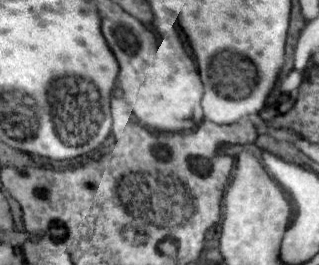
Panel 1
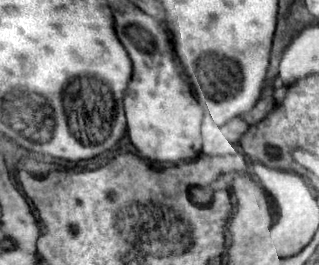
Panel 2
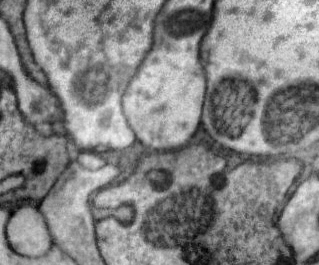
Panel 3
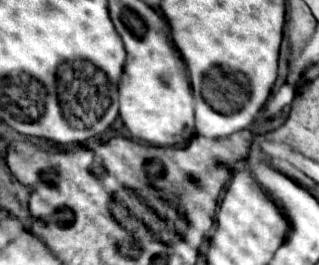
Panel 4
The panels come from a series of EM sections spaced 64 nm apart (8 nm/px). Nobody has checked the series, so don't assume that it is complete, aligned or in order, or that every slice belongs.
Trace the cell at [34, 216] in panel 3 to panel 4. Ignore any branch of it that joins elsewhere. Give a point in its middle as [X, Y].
[293, 262]

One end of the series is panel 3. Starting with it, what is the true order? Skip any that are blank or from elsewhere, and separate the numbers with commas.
3, 2, 1, 4

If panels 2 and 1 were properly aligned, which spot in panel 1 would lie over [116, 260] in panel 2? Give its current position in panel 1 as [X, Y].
[116, 231]

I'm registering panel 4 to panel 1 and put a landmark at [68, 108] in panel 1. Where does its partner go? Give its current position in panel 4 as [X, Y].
[75, 93]

